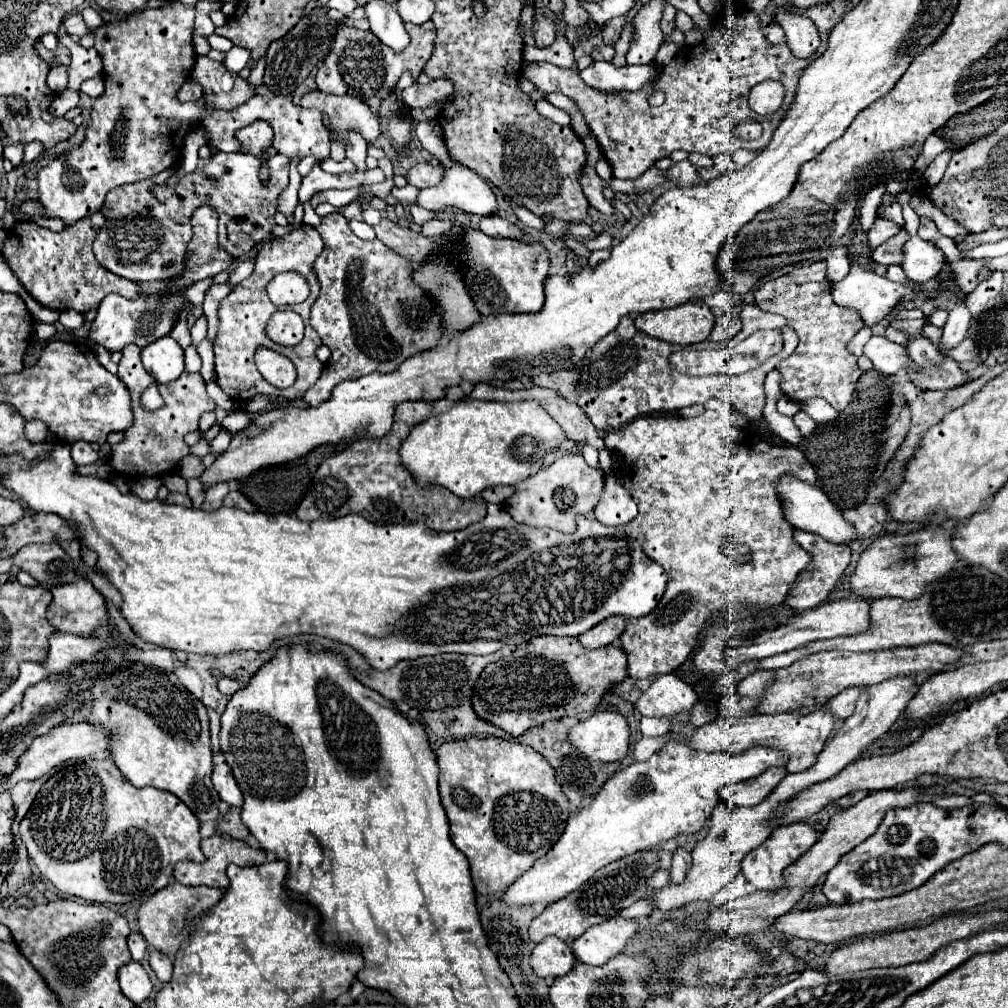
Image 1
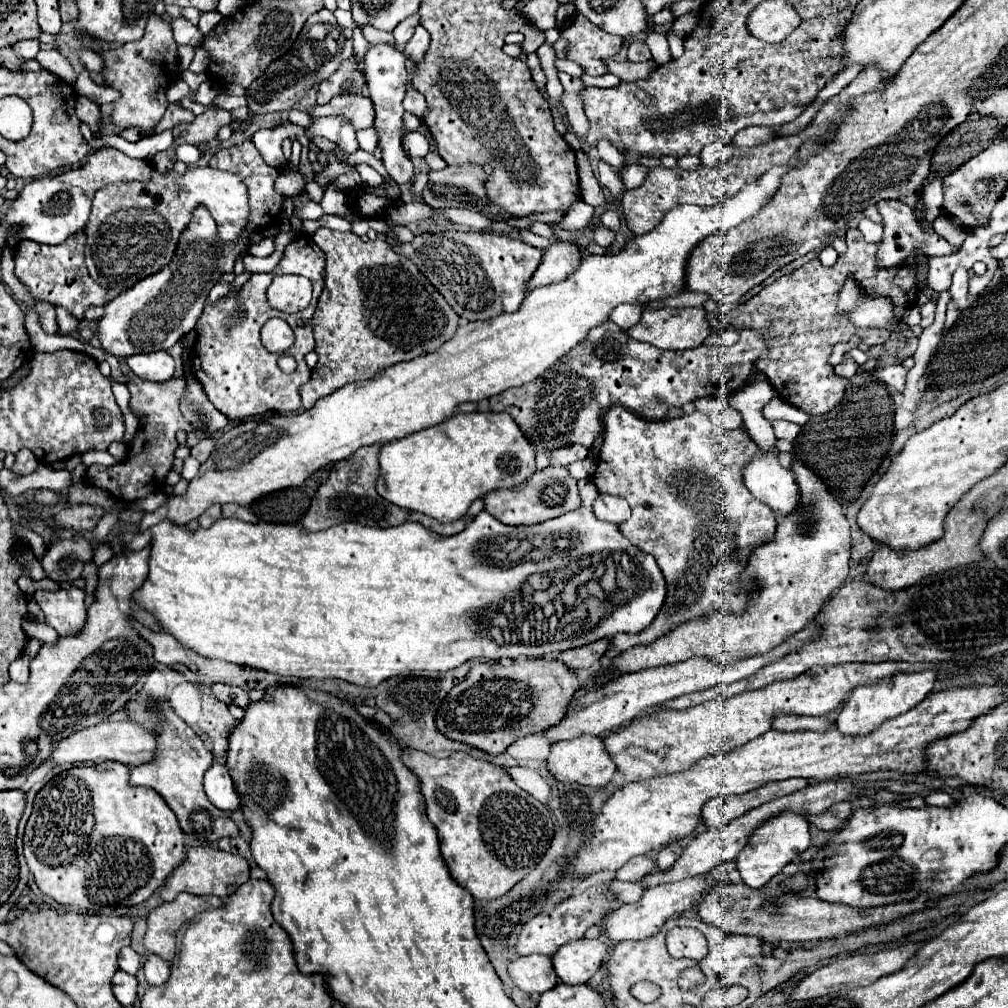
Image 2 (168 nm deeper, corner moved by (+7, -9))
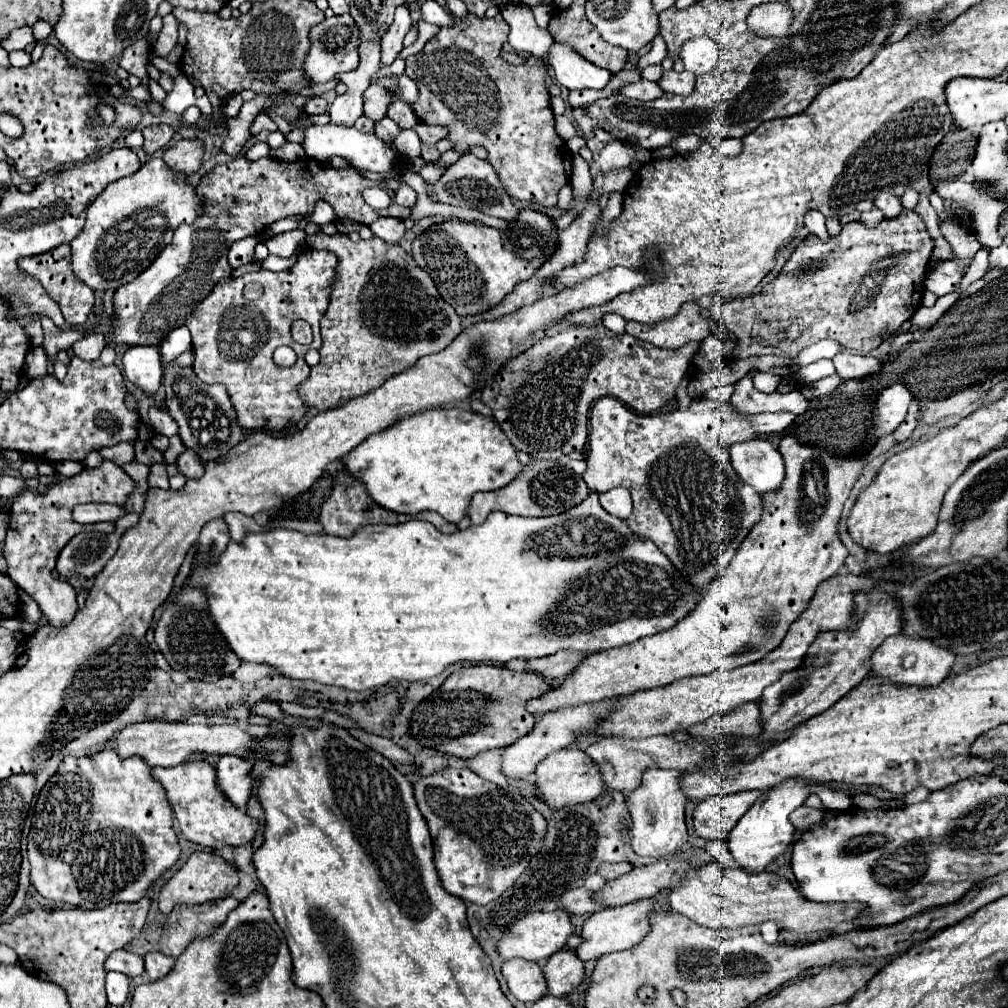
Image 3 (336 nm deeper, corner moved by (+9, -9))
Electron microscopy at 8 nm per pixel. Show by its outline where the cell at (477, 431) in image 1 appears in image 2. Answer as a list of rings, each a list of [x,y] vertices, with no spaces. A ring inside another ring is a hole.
[[[455,413],[451,419],[435,427],[385,443],[379,455],[381,477],[377,481],[377,491],[381,497],[399,507],[421,511],[437,521],[453,521],[465,515],[469,505],[485,493],[525,483],[535,473],[535,453],[537,449],[533,441],[525,437],[521,427],[509,413]]]

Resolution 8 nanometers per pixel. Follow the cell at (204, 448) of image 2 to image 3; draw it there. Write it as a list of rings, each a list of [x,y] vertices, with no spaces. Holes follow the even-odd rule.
[[[189,449],[179,455],[179,459],[177,459],[177,469],[179,469],[179,473],[185,475],[187,479],[199,479],[199,477],[203,475],[203,471],[205,471],[205,467],[201,465],[201,461],[199,461],[195,455],[191,455]]]

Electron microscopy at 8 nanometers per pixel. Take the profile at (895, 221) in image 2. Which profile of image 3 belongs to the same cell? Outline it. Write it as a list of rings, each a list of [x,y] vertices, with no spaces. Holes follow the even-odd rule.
[[[879,193],[879,197],[873,199],[875,207],[879,207],[885,213],[885,219],[895,219],[901,213],[901,197],[895,193]]]

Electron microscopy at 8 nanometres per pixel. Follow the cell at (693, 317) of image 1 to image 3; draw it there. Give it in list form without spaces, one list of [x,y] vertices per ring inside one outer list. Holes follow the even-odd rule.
[[[695,301],[685,303],[675,317],[661,323],[645,325],[637,321],[627,321],[625,327],[629,335],[667,349],[677,349],[689,341],[703,341],[711,335],[711,329],[713,321],[701,315],[701,307]]]

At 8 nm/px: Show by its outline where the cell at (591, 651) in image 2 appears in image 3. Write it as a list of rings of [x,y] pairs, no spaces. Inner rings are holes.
[[[563,651],[563,653],[555,653],[549,657],[541,657],[535,661],[529,661],[525,665],[527,673],[539,673],[541,677],[547,677],[549,681],[553,679],[563,679],[571,673],[571,669],[575,669],[575,663],[581,661],[581,653],[571,653],[571,651]]]

